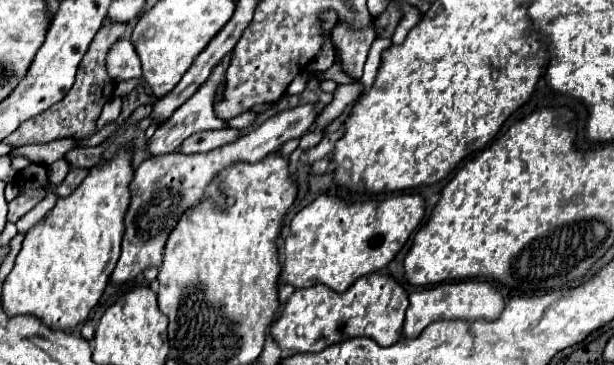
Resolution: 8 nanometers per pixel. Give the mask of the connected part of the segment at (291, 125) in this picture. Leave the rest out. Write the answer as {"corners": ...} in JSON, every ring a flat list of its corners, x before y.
{"corners":[[304,104,290,108,286,112,276,114,274,118,266,120,262,126,258,126,248,136,226,144,222,148,216,148,206,154,192,154,186,156,182,152,166,154,166,156,150,156,140,164,140,168,134,174,134,180,130,184,132,190,132,202,126,212,126,234,122,240,122,254,120,260,110,276,114,284,124,284,126,280,136,278,144,268,148,266,160,266,162,264,162,250,166,244,168,234,174,230,178,218,184,210,196,206,202,202,204,190,214,178,214,174,234,162,258,162,266,158,270,152,278,150,284,142,302,136,312,122,316,120,318,110,314,104]]}

